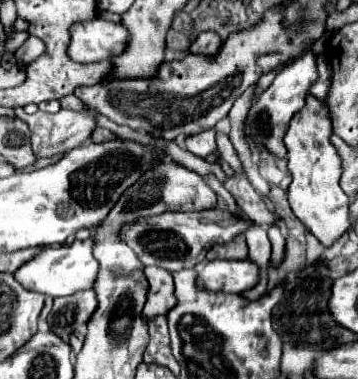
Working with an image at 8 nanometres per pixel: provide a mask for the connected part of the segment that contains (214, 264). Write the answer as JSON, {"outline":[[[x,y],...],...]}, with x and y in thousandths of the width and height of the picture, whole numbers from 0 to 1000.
{"outline":[[[701,683],[679,689],[578,689],[556,710],[550,747],[589,768],[679,773],[723,747],[723,704]]]}

